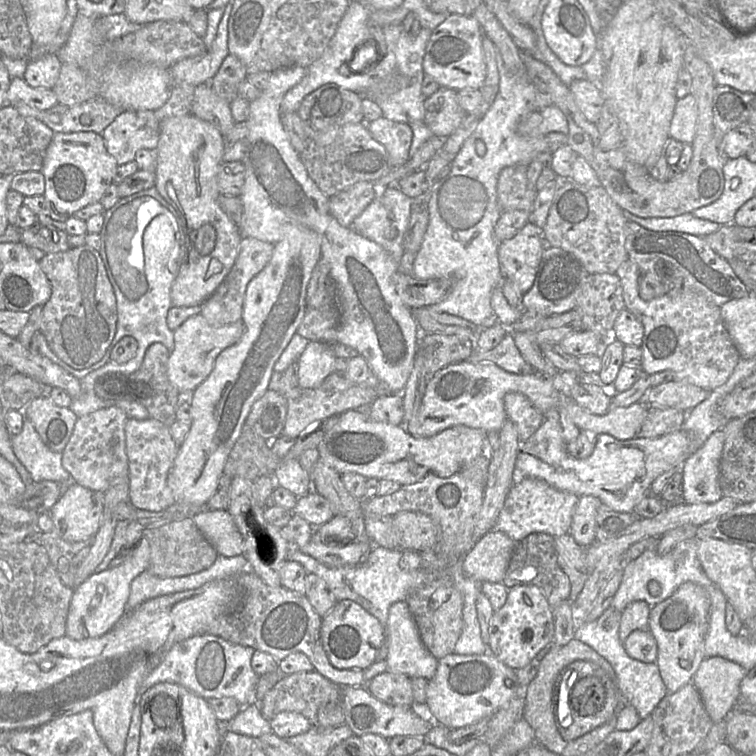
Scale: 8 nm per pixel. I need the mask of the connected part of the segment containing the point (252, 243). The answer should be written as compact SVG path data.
M243 237L236 261L217 290L200 306L199 314L210 324L224 326L242 322L243 302L248 283L268 264L274 244L252 237Z

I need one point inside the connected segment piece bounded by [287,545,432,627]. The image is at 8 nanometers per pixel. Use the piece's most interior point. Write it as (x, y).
(375, 583)

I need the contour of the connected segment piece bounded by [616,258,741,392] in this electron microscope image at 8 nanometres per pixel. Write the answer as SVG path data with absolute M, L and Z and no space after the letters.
M628 258L616 271L622 286L624 308L632 312L643 324L644 336L641 345L642 359L639 370L651 375L664 370L673 373L673 380L687 382L709 392L723 385L733 373L741 355L731 339L721 317L721 307L702 296L681 291L669 291L652 300L643 300L639 295L640 272Z

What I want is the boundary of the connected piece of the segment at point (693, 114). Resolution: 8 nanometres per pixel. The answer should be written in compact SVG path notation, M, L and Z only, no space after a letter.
M691 93L677 99L669 126L670 138L691 145L695 136L697 116L696 100Z

